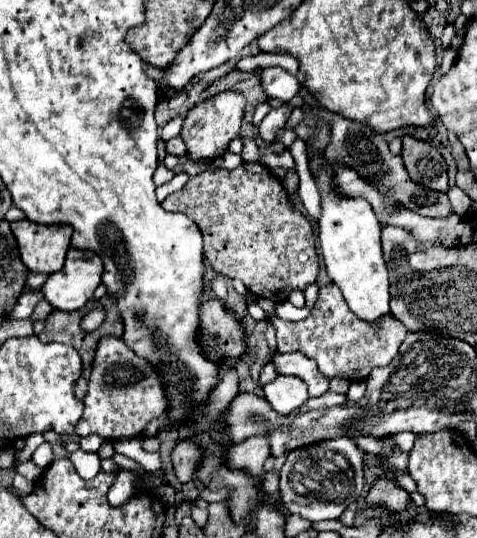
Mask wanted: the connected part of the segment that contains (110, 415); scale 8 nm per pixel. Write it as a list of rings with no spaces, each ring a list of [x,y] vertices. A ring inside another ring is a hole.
[[[105,336],[99,341],[89,391],[83,403],[85,413],[75,427],[77,435],[87,437],[95,433],[107,441],[139,437],[151,419],[167,413],[167,397],[159,371],[155,371],[147,359],[137,357],[121,339],[114,336]]]

